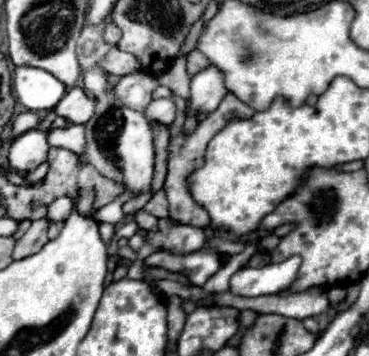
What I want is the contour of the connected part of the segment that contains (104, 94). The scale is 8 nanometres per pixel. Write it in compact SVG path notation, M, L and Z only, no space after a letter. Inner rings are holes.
M104 23L96 27L84 27L78 45L76 55L80 61L80 67L84 71L84 87L96 97L96 113L94 117L84 125L86 127L86 153L84 159L96 167L100 175L106 179L112 179L116 183L124 183L124 187L134 193L142 195L150 191L150 183L154 177L154 145L152 145L152 129L150 123L144 119L140 111L124 107L120 101L116 101L108 81L106 71L98 67L98 61L110 51L112 45L108 45L104 39Z

